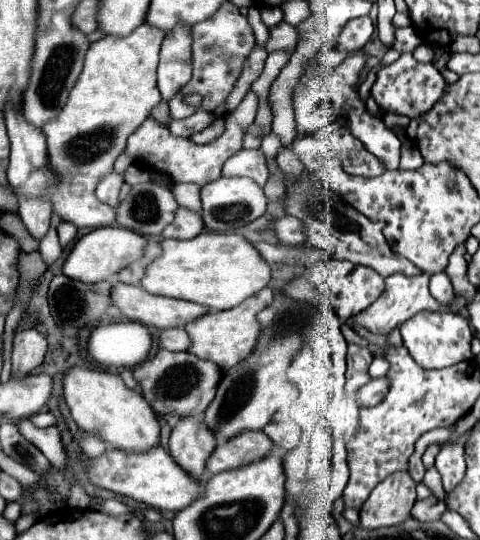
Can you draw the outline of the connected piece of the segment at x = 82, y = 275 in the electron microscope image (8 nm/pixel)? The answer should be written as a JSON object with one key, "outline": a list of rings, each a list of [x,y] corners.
{"outline":[[[123,227],[93,229],[87,235],[83,235],[71,249],[69,257],[63,263],[63,275],[85,283],[99,283],[115,275],[119,269],[127,267],[129,263],[137,261],[143,255],[143,247],[145,247],[145,237],[137,233],[129,233],[129,229],[123,229]]]}

